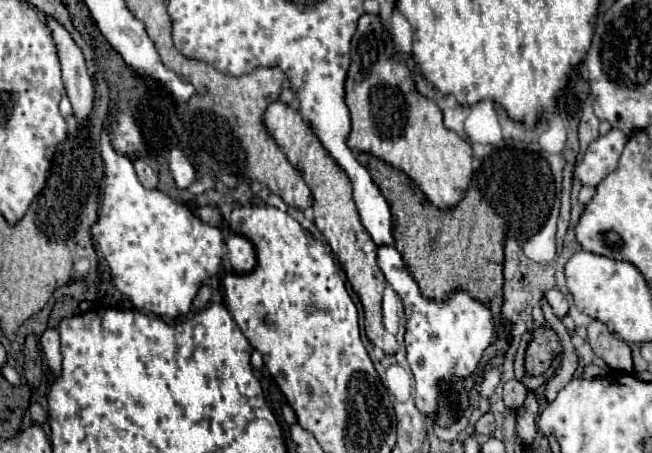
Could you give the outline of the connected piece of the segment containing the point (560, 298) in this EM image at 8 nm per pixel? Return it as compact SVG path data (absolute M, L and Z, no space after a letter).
M553 287L553 289L545 291L545 299L547 299L547 303L551 305L551 309L555 311L555 315L557 315L559 319L563 319L563 317L567 315L567 311L569 311L567 297L565 297L557 287Z

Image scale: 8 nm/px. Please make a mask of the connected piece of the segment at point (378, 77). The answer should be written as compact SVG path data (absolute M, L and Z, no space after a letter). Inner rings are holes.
M363 15L353 41L353 61L345 79L345 103L351 111L349 149L369 151L407 173L429 201L449 209L463 199L473 175L471 145L443 125L439 105L415 89L405 59L393 49L391 35L377 15ZM377 47L377 63L375 63Z

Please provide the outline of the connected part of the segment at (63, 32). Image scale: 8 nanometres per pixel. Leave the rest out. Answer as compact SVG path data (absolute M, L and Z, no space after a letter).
M47 15L43 23L51 31L53 43L57 47L61 71L63 71L63 83L67 89L67 97L71 99L77 121L81 123L93 107L93 83L87 73L83 53L79 45L73 41L71 33L57 19Z

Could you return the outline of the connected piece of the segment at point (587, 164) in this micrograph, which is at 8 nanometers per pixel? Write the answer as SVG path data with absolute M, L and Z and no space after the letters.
M611 129L605 137L597 137L585 151L583 159L573 169L573 179L581 185L595 187L603 177L613 173L621 151L627 143L627 135L621 129Z

